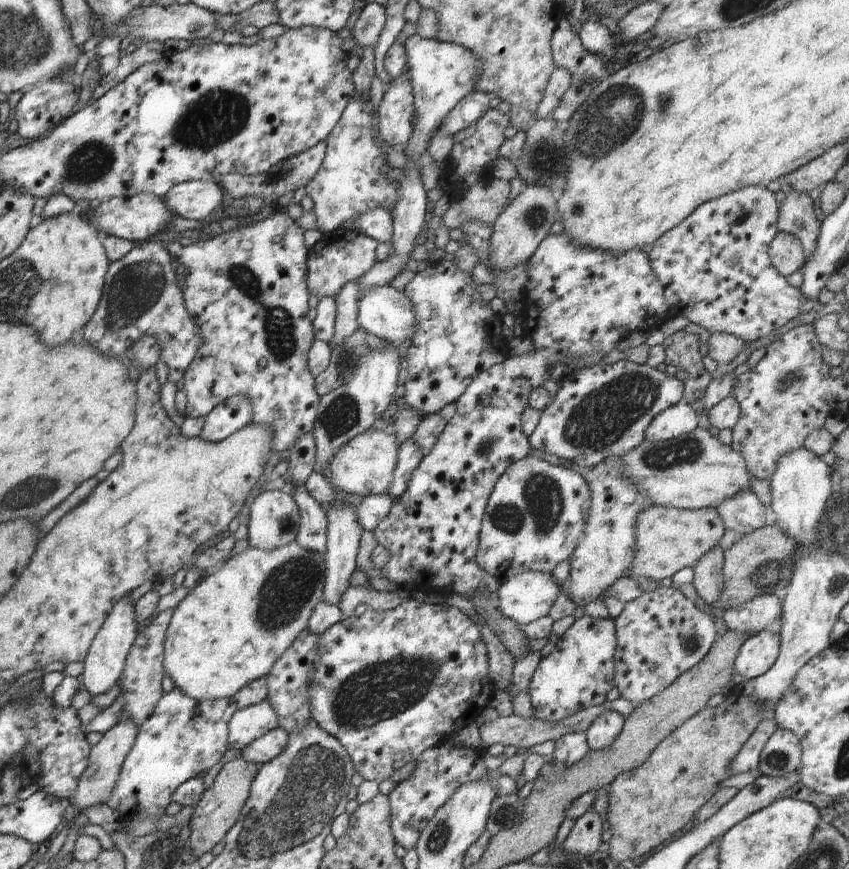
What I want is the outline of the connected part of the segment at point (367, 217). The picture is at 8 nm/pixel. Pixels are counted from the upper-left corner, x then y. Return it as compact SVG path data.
M374 209L358 219L346 221L340 228L364 233L379 243L388 243L393 235L393 218L390 211Z

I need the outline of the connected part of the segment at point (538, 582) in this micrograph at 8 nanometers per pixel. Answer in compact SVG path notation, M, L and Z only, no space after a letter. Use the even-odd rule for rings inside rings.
M528 571L500 582L493 602L522 627L548 615L560 593L561 586L551 572Z

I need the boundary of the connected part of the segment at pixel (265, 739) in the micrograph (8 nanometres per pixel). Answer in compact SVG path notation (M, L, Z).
M280 728L271 730L243 748L242 758L251 763L266 764L283 753L288 737L289 734L285 730Z

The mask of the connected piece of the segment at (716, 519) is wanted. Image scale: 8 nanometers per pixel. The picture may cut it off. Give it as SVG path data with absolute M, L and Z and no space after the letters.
M652 505L645 511L641 511L635 522L636 548L630 576L636 579L645 576L650 580L661 581L663 578L672 578L679 570L694 568L708 550L712 550L719 544L724 533L725 527L716 509L675 509Z

